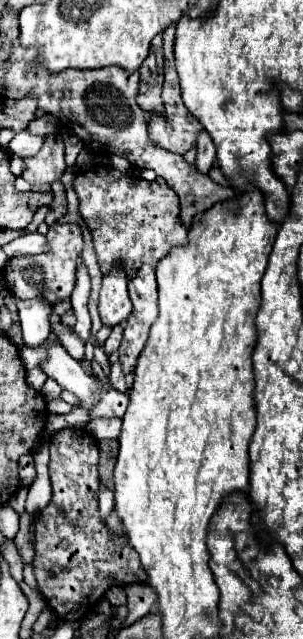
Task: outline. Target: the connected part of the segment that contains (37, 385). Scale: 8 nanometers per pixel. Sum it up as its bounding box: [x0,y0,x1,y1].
[27,368,47,390]

